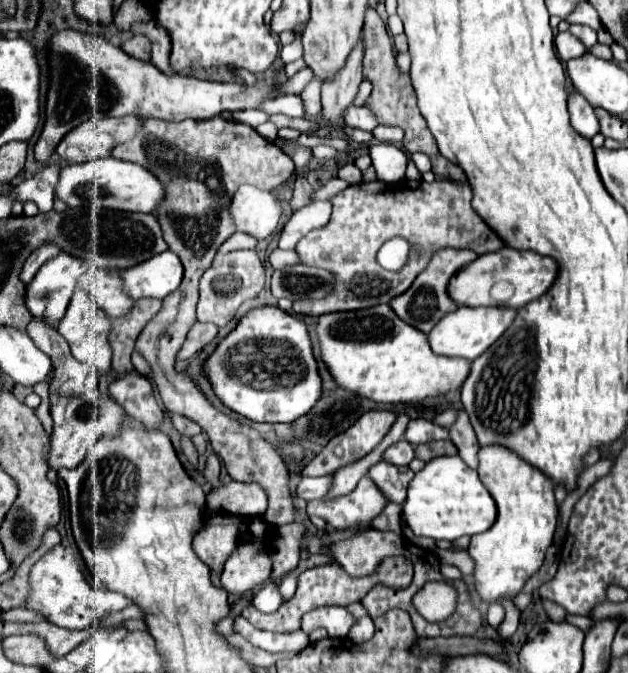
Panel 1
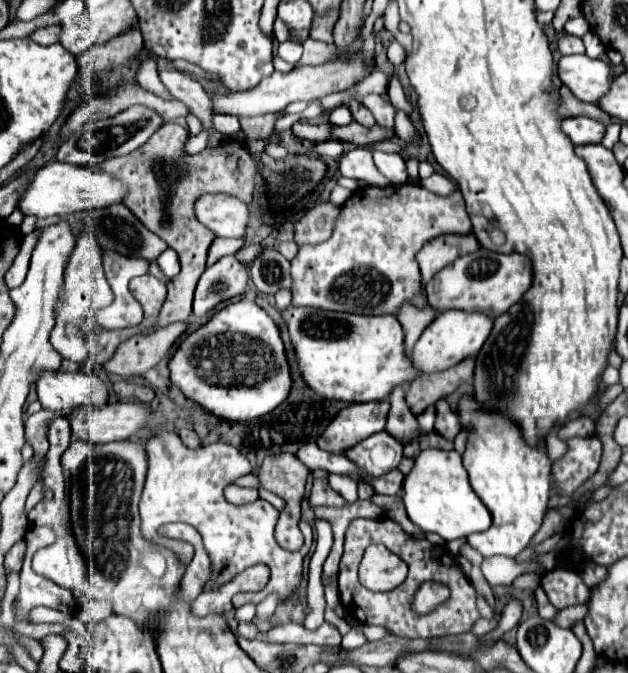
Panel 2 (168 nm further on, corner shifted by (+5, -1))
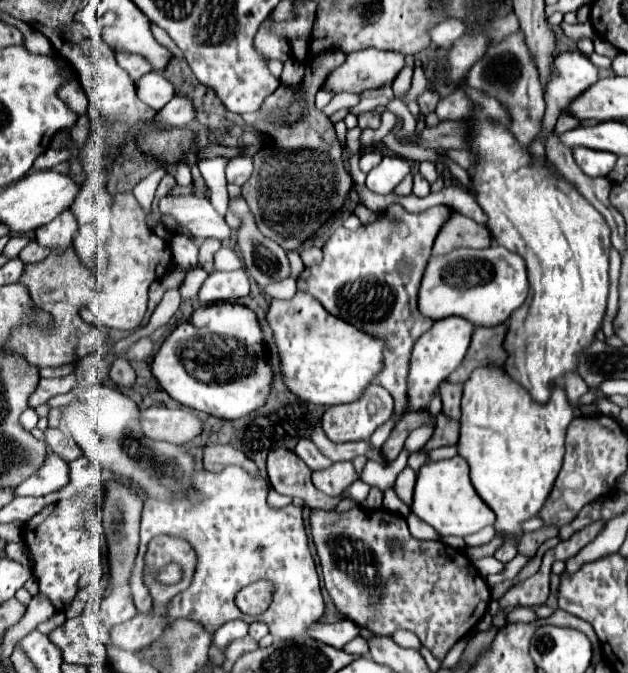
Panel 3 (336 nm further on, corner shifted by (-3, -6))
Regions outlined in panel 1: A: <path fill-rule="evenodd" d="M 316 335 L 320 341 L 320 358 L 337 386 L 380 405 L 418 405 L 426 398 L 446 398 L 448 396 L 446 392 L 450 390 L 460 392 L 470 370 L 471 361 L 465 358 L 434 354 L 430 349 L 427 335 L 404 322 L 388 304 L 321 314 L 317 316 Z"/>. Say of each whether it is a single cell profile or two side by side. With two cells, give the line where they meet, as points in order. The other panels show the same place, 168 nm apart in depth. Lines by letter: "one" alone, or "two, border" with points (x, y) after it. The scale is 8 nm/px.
A: one

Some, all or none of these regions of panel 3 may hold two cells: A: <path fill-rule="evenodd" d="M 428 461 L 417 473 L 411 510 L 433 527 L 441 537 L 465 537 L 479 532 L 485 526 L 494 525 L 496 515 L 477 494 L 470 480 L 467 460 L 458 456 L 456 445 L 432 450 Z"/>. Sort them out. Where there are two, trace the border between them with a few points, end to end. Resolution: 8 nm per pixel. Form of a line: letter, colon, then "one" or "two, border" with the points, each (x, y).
A: two, border (457, 455), (443, 458), (429, 460)

